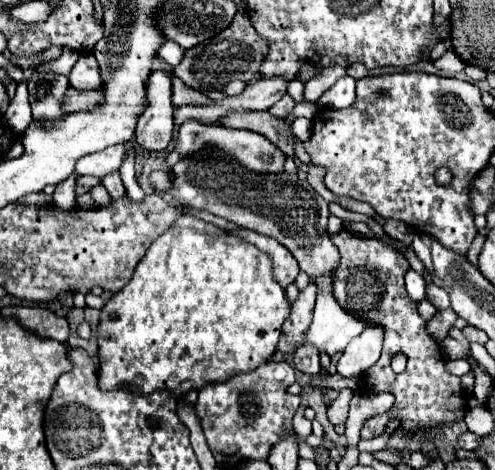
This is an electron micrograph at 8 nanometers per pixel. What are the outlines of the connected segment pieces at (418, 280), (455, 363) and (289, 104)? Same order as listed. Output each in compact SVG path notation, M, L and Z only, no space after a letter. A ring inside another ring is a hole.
M409 269L405 276L405 288L413 302L419 302L425 298L425 282L413 269Z
M447 360L447 370L455 376L463 376L463 374L471 372L471 366L467 360Z
M285 94L277 104L273 104L273 106L269 108L269 114L275 116L275 118L283 118L283 120L287 120L287 118L291 116L293 108L295 108L295 100L293 100L289 94Z

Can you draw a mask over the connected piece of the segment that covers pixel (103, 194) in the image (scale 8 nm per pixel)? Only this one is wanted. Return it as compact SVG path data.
M97 184L95 188L91 188L91 190L89 190L89 194L91 194L91 198L95 200L95 204L97 204L97 206L101 206L101 208L109 206L109 202L111 202L111 196L109 196L109 192L105 190L105 186L103 186L103 184Z

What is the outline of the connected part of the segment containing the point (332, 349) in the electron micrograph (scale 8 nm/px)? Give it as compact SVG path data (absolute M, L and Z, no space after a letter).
M319 274L315 278L315 314L311 326L307 328L301 340L301 346L315 346L319 354L327 352L329 356L341 352L353 336L359 336L367 326L373 326L343 312L343 308L335 302L331 294L331 282L333 278L329 274Z

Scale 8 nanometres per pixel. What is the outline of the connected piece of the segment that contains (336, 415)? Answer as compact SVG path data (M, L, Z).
M343 388L337 396L335 402L331 402L331 406L327 408L327 416L331 420L331 424L339 424L347 418L347 408L349 408L349 402L353 398L353 390L351 388Z

